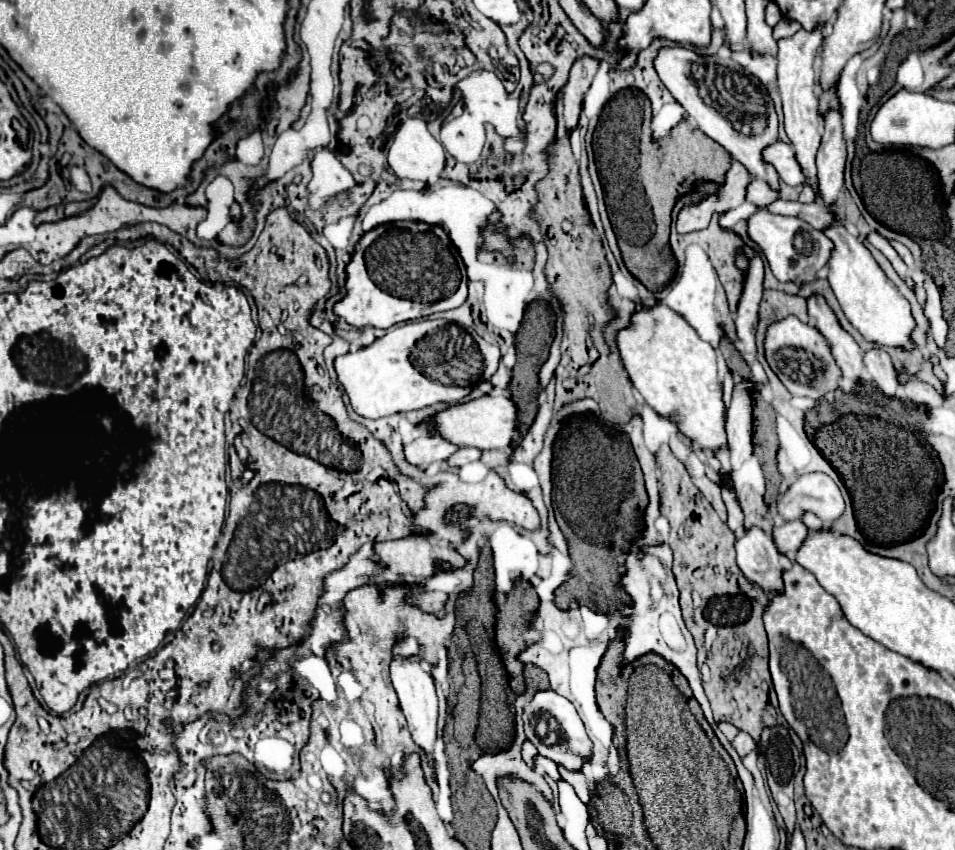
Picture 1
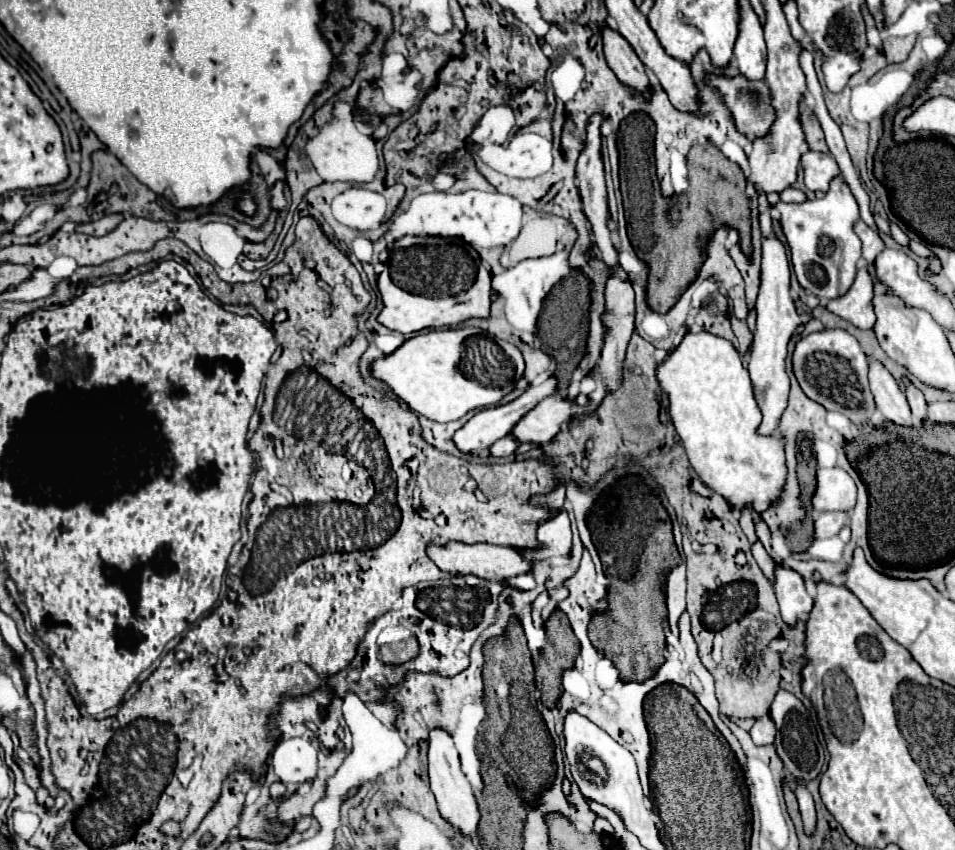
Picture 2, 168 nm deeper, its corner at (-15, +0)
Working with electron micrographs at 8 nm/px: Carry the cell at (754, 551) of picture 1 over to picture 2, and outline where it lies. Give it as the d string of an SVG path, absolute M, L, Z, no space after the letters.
M775 566L775 594L781 610L783 622L787 622L789 628L795 628L795 624L801 618L807 618L813 606L813 598L805 590L805 584L797 572L793 572L787 566Z

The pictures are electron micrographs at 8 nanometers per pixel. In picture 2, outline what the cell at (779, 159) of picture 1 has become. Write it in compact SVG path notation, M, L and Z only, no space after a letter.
M807 152L801 158L803 170L805 170L805 184L809 190L821 190L827 192L829 190L829 182L837 176L841 176L841 170L835 162L833 156L823 154L823 152Z

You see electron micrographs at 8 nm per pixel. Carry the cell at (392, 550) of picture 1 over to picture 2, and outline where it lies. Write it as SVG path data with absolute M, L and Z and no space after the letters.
M451 542L447 546L429 546L429 558L447 572L457 572L457 574L475 574L479 578L485 580L493 580L493 582L501 582L501 580L509 580L521 574L531 572L533 562L527 560L525 556L521 556L521 552L517 548L509 548L509 546L491 546L491 544L461 544L461 542Z

